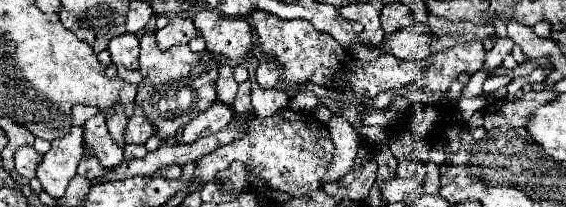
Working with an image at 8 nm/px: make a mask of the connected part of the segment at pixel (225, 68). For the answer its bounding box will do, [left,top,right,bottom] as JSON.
[217,63,239,107]

